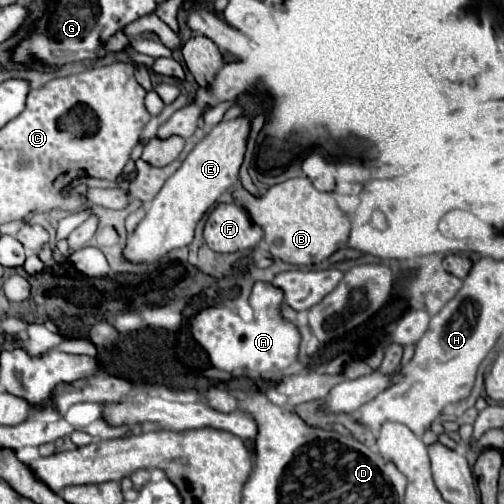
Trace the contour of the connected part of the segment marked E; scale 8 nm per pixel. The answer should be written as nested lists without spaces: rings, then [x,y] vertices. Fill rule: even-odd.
[[[238,117],[232,121],[220,121],[208,135],[192,149],[182,161],[182,167],[164,183],[160,193],[150,203],[146,217],[138,227],[128,233],[126,247],[122,251],[128,263],[154,263],[168,255],[172,249],[188,247],[194,237],[194,229],[202,215],[218,201],[218,197],[238,183],[238,169],[244,161],[246,139],[250,133],[250,119]]]

